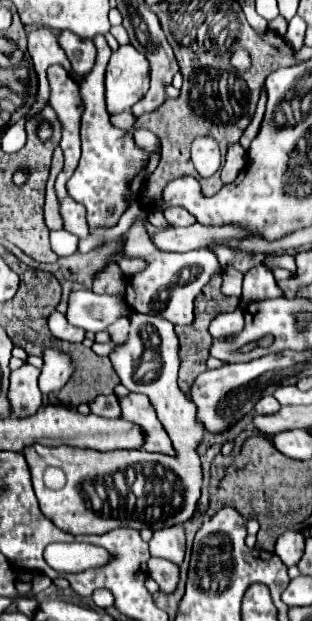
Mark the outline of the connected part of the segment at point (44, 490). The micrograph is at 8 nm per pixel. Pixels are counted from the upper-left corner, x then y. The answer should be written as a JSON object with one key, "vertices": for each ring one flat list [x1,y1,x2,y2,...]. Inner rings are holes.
{"vertices":[[132,312,130,314,128,342,124,342,124,346,114,346,114,350,110,352,110,362,112,362,116,374,120,376,120,382,130,392,140,392,140,394,146,394,150,398,150,402,152,402,152,406,156,410,156,416,158,416,158,419,164,426,170,440,173,441,176,455,170,458,170,456,162,456,162,454,150,454,150,452,144,452,144,450,98,452,98,450,76,448,76,446,28,446,28,450,22,450,22,454,24,454,24,458,28,462,28,468,30,468,30,474,32,474,32,486,34,486,36,498,40,502,40,510,60,530,70,532,74,536,76,534,104,534,104,532,114,530,118,526,130,526,130,528,136,528,136,530,142,530,142,528,160,530,160,528,166,528,166,526,184,524,186,520,192,518,196,502,200,498,202,474,200,474,200,460,198,460,198,454,196,454,196,446,202,440,204,426,200,426,200,420,196,418,196,406,192,406,192,400,186,394,180,392,178,382,176,382,178,368,180,368,180,358,178,358,178,338,176,338,176,332,174,332,174,324,170,324,168,320,158,318,158,316],[146,348,152,348,154,352,160,354,160,358,162,358,162,370,158,370,158,372,140,372,140,378,136,378,136,374,138,374,136,362,140,360,140,356,142,356,142,352],[132,472,134,474,138,474,138,472,146,474,142,478,140,476,136,478,136,480,140,480,138,486,136,486,136,480,134,482,128,480,130,476,134,476],[98,476,102,476,100,482,92,482,92,484,108,484,110,486,110,480,112,480,110,492,122,492,124,490,126,496,122,496,122,494,100,494,100,492,96,492,96,488,92,488,94,492,88,492,86,490,86,482,92,480,92,478,98,478]]}

